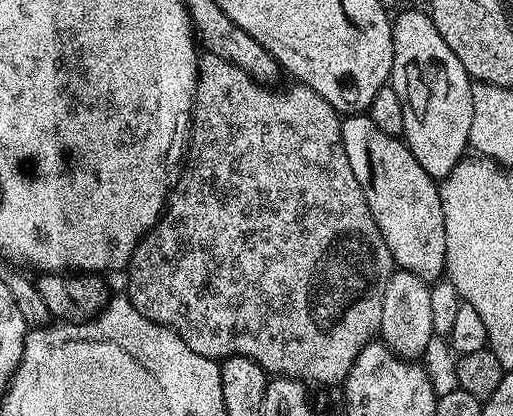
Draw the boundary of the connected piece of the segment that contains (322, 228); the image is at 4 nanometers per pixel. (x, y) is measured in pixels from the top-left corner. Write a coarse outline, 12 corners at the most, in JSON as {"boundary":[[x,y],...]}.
{"boundary":[[204,53],[125,297],[338,387],[391,253],[341,115]]}

